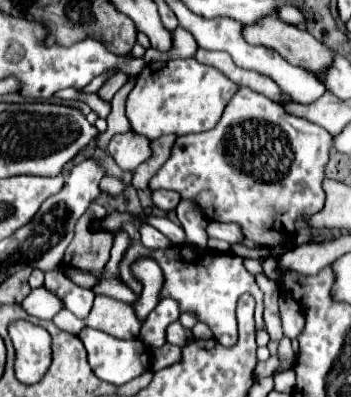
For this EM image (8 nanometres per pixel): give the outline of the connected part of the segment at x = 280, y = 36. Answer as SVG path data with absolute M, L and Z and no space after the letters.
M264 16L264 18L258 18L252 24L244 24L242 36L248 44L264 44L272 50L278 50L280 54L284 54L284 58L290 64L296 64L296 66L312 70L312 72L314 70L324 70L326 62L330 62L330 58L332 58L332 50L328 46L322 46L322 42L314 40L312 34L308 34L306 30L302 30L294 24L282 22L280 18L274 18L274 16Z

